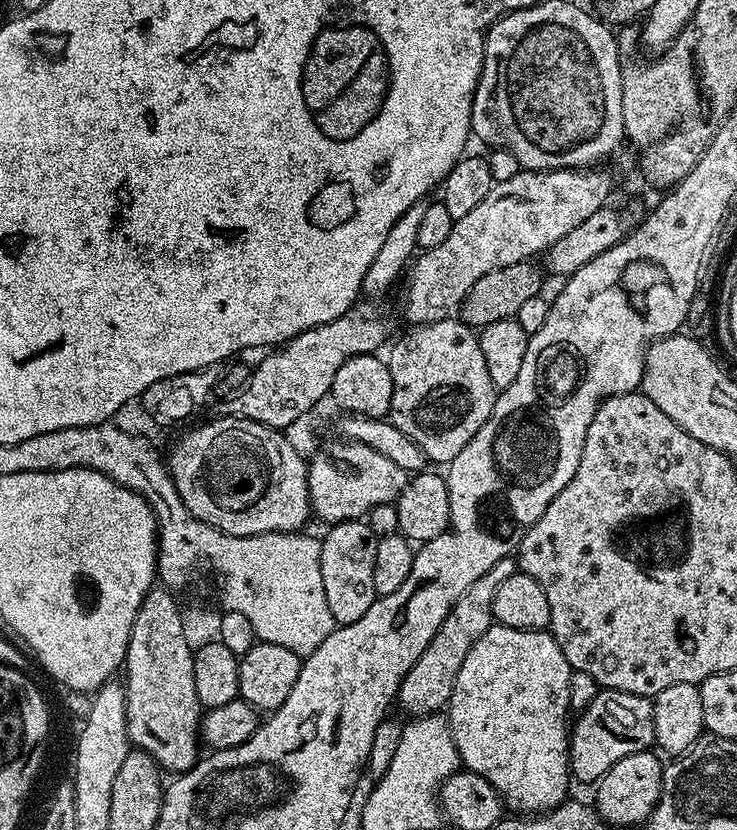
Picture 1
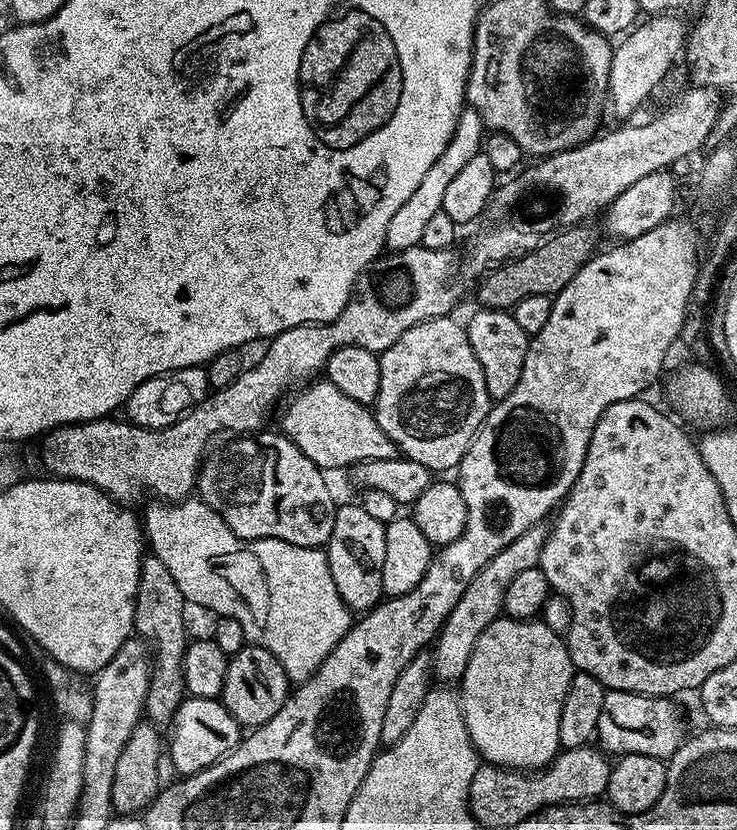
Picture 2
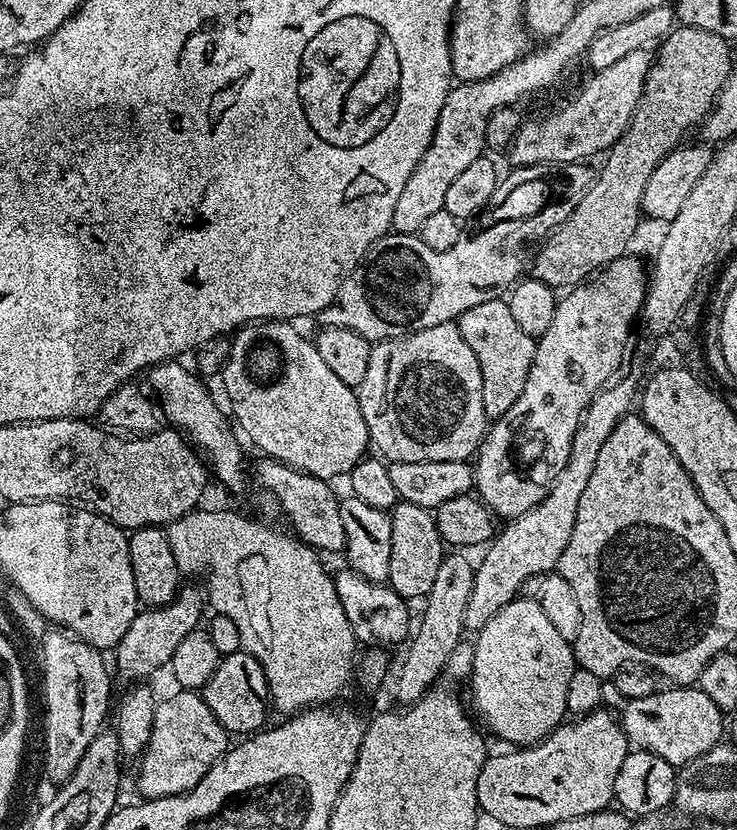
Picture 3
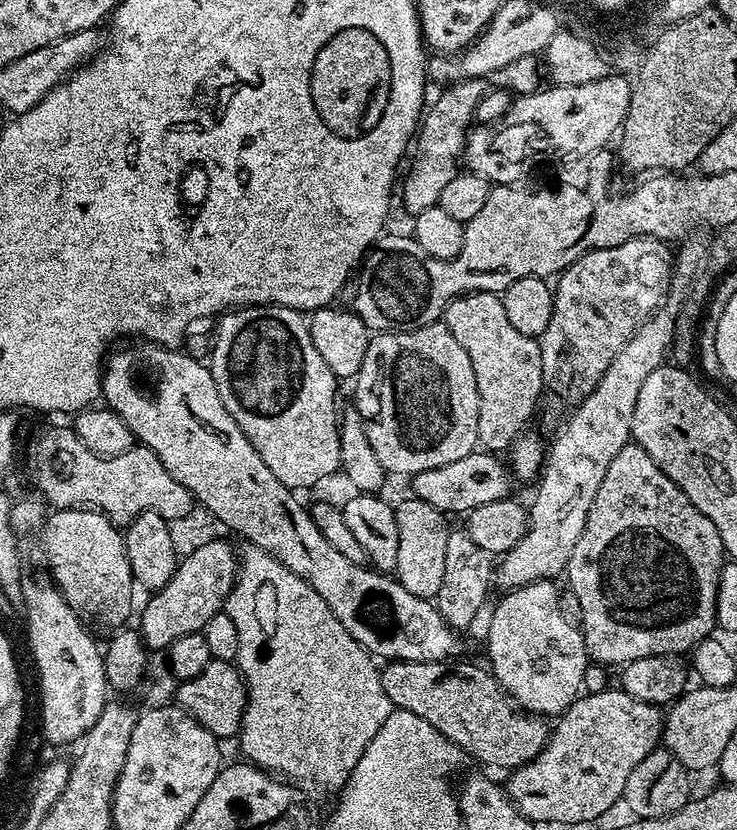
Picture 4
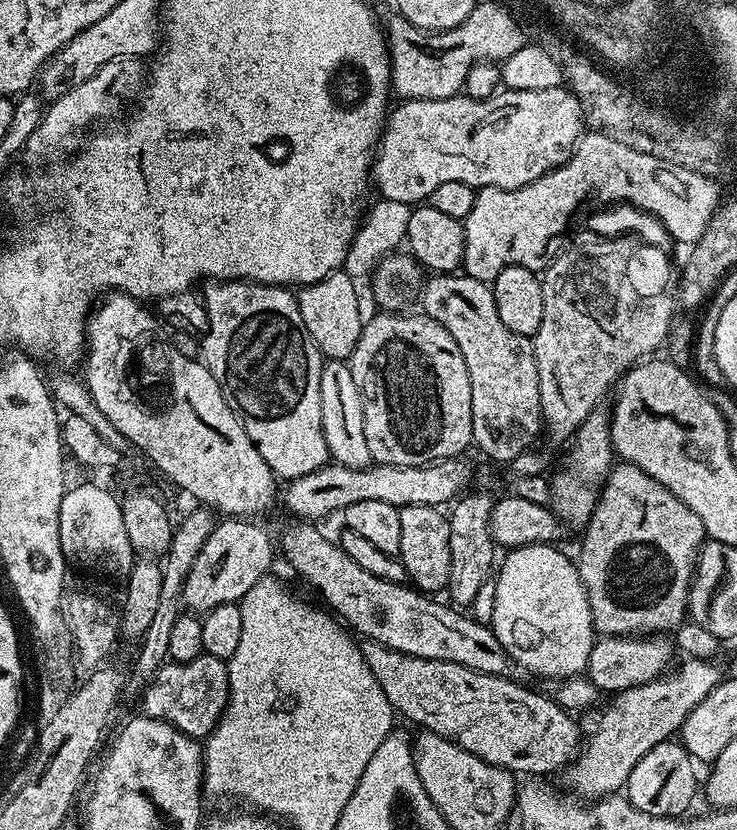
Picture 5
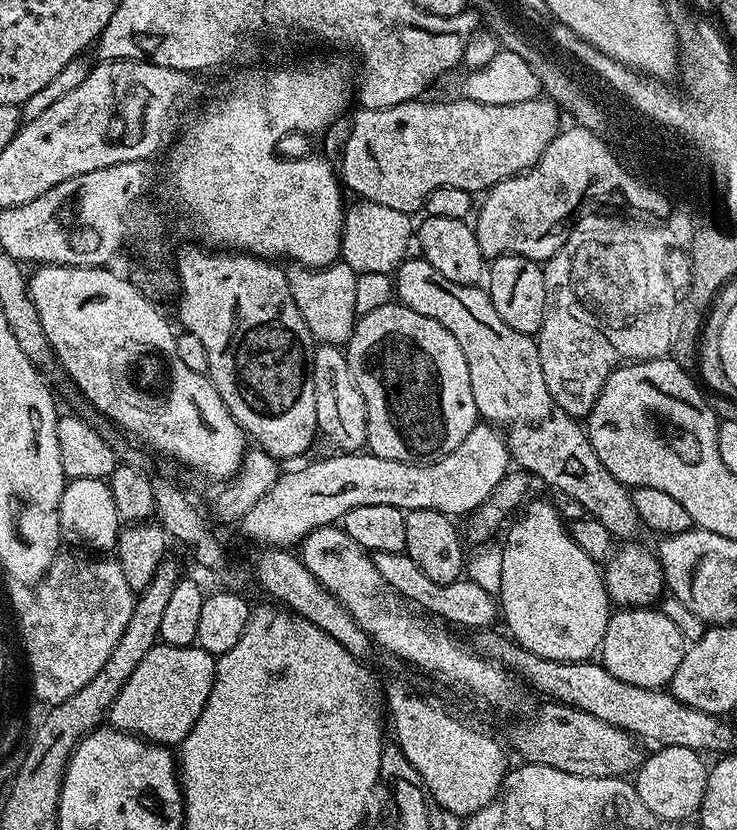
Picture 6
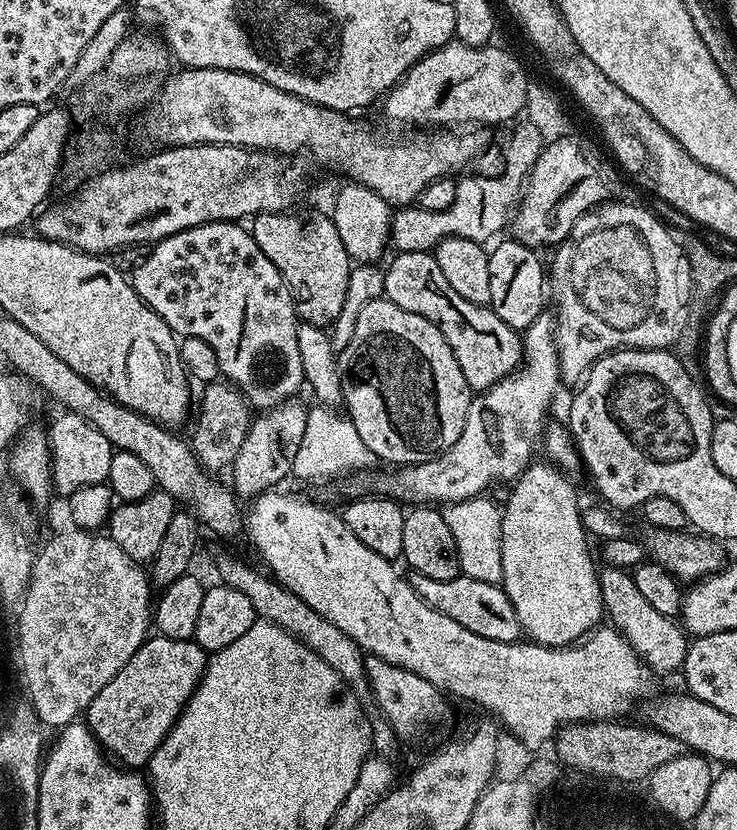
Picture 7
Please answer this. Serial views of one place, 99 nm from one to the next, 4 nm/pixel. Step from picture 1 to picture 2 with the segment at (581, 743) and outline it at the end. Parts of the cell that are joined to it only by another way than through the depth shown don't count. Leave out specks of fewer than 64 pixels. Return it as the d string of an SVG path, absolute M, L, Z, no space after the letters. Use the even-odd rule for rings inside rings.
M611 690L603 693L604 701L599 701L598 711L594 716L594 740L605 753L613 757L629 756L630 754L646 754L659 760L667 761L678 751L686 739L684 720L675 708L673 701L666 696L643 696L633 692L614 692Z

